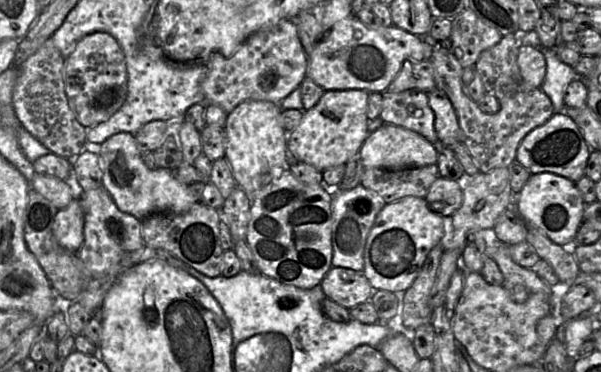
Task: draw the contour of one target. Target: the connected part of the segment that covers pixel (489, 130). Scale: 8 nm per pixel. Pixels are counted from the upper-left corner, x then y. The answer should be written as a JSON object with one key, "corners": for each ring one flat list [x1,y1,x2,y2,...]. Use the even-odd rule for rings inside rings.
{"corners":[[429,34,421,37,425,60,434,68,436,87,446,93,450,99,463,132,463,143,480,172,509,167,516,161,517,148,522,139,534,128,544,124,554,109,549,97,539,87,528,85,522,78,517,64,518,49,521,45,519,34,502,36,500,42,484,50,474,67,478,72,485,93,495,96,500,110,494,114,484,113,464,91,461,76,463,67,454,55,450,38,437,41]]}

